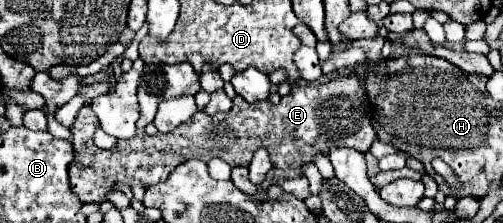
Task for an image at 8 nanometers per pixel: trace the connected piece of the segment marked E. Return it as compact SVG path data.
M342 75L328 83L308 85L296 83L292 91L282 97L278 105L270 101L250 105L240 95L234 97L234 105L228 113L208 115L196 111L186 123L178 125L170 133L142 135L126 141L118 141L112 149L98 149L94 145L94 131L99 120L88 105L84 105L72 125L74 159L68 167L72 191L84 203L102 203L104 195L112 191L114 183L128 183L138 179L144 187L156 185L184 161L200 159L208 163L212 157L220 157L228 165L248 165L254 151L264 147L269 151L274 168L298 168L314 163L316 155L328 155L330 147L352 147L366 153L378 139L372 127L372 105L356 75Z

